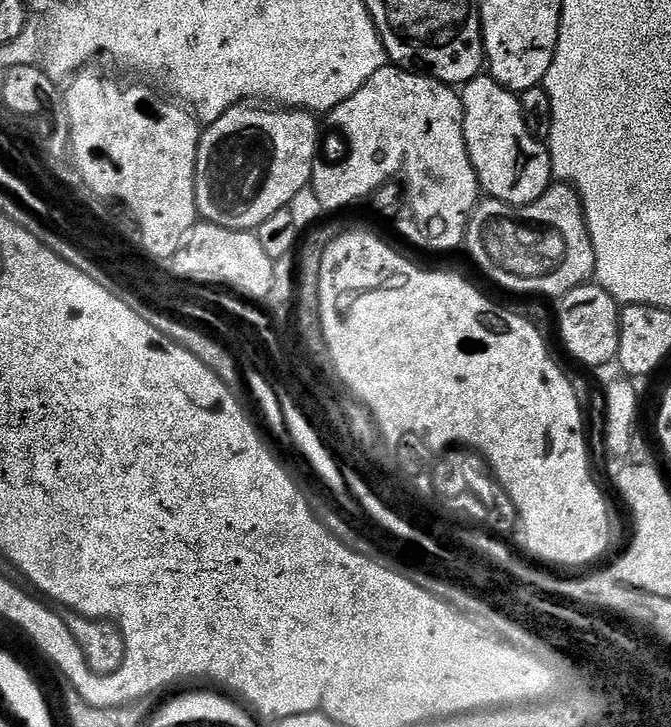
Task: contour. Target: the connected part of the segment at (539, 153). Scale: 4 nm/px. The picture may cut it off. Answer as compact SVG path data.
M481 74L463 85L462 99L464 137L481 189L511 208L525 208L542 198L554 180L552 159L547 147L526 130L519 95L502 87L491 75Z

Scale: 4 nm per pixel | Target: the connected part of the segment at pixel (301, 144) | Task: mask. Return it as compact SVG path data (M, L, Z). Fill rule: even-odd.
M237 106L226 110L218 122L201 131L196 159L196 211L201 221L217 228L258 230L266 218L289 207L292 199L312 183L312 168L318 162L316 147L320 144L317 117L299 110L269 110L264 106Z

